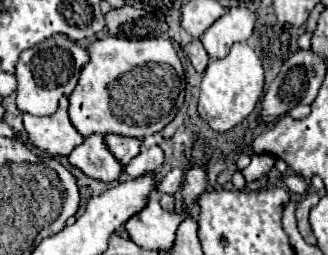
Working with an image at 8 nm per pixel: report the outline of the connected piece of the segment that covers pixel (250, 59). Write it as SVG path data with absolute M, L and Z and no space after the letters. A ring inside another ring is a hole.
M235 42L231 52L221 60L211 60L203 72L201 96L199 96L199 114L215 130L227 132L239 124L245 116L253 112L263 92L263 66L259 56L243 42Z

